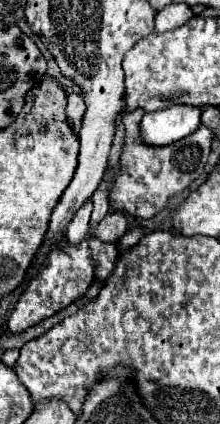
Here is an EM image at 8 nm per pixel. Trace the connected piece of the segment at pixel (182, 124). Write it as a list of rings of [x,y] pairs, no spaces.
[[[170,105],[170,109],[158,109],[158,113],[144,113],[140,137],[150,147],[164,147],[194,133],[200,115],[202,111],[190,105]]]

